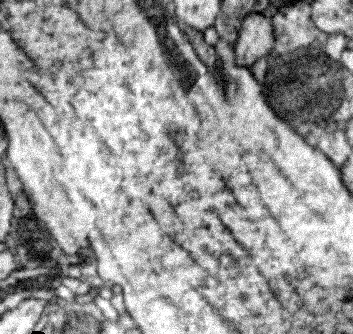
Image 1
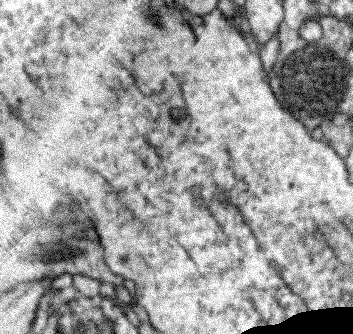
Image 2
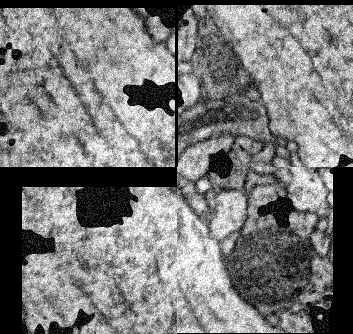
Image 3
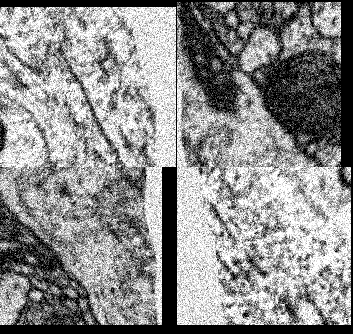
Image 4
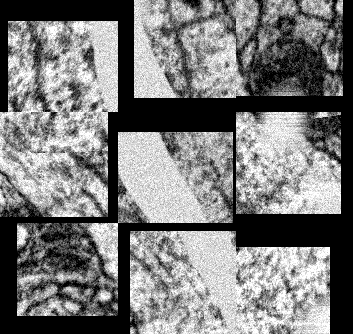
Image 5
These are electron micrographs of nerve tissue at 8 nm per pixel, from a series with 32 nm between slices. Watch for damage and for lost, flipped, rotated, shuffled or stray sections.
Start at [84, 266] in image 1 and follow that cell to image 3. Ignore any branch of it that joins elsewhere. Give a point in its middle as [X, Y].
[240, 117]

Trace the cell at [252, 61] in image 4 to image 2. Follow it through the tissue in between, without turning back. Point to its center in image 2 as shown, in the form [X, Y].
[265, 14]

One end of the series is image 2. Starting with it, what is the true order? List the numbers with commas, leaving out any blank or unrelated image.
2, 5, 3, 1, 4

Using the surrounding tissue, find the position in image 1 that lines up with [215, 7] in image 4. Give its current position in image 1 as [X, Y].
[194, 24]

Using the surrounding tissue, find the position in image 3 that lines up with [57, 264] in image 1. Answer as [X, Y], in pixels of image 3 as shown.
[243, 90]

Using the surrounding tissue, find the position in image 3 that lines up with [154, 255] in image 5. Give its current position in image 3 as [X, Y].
[319, 78]

